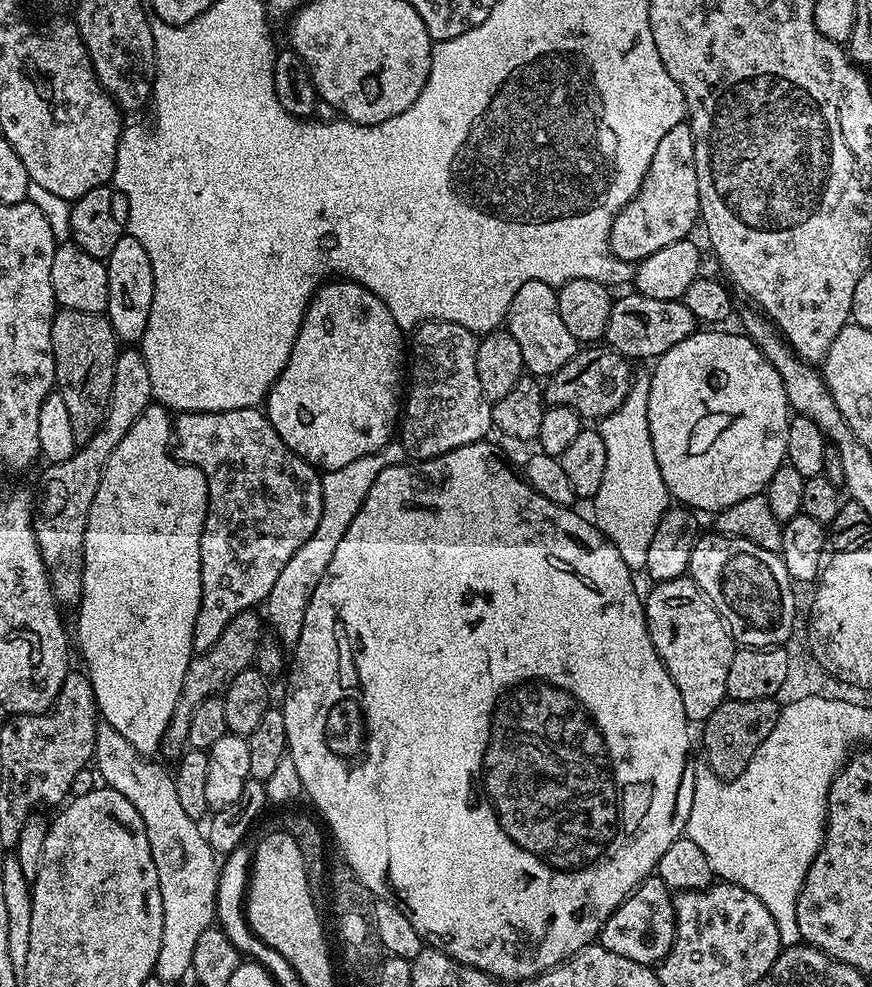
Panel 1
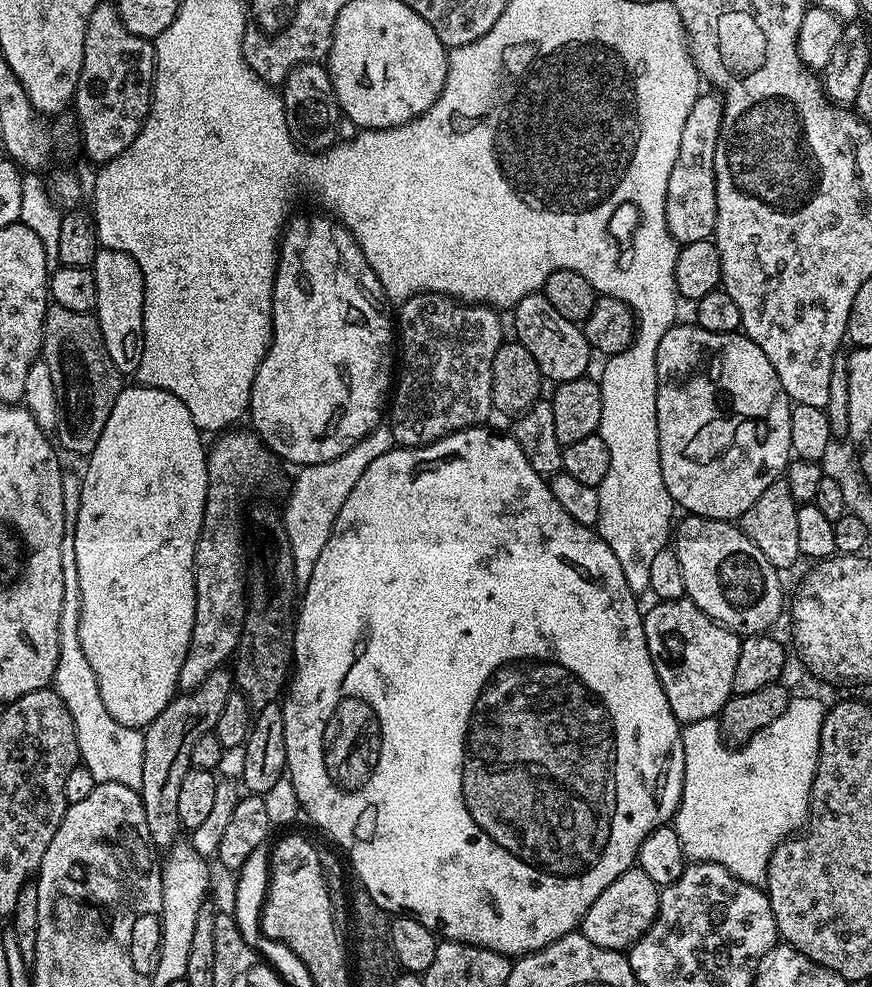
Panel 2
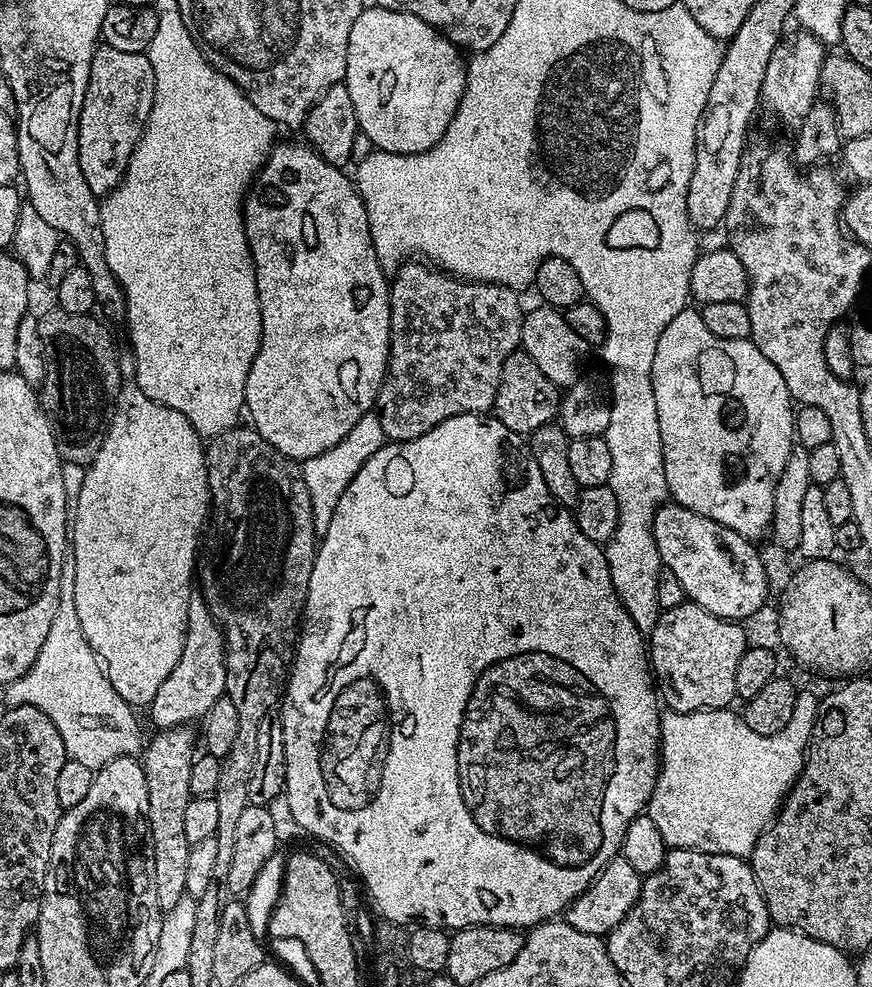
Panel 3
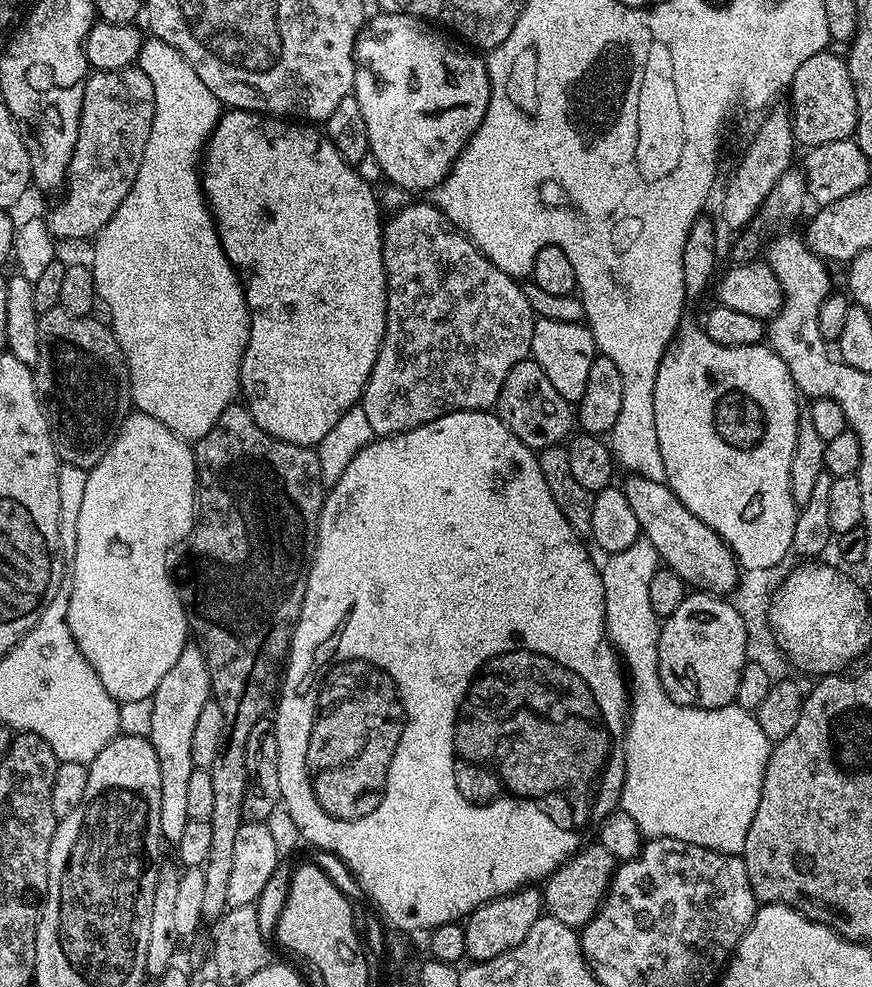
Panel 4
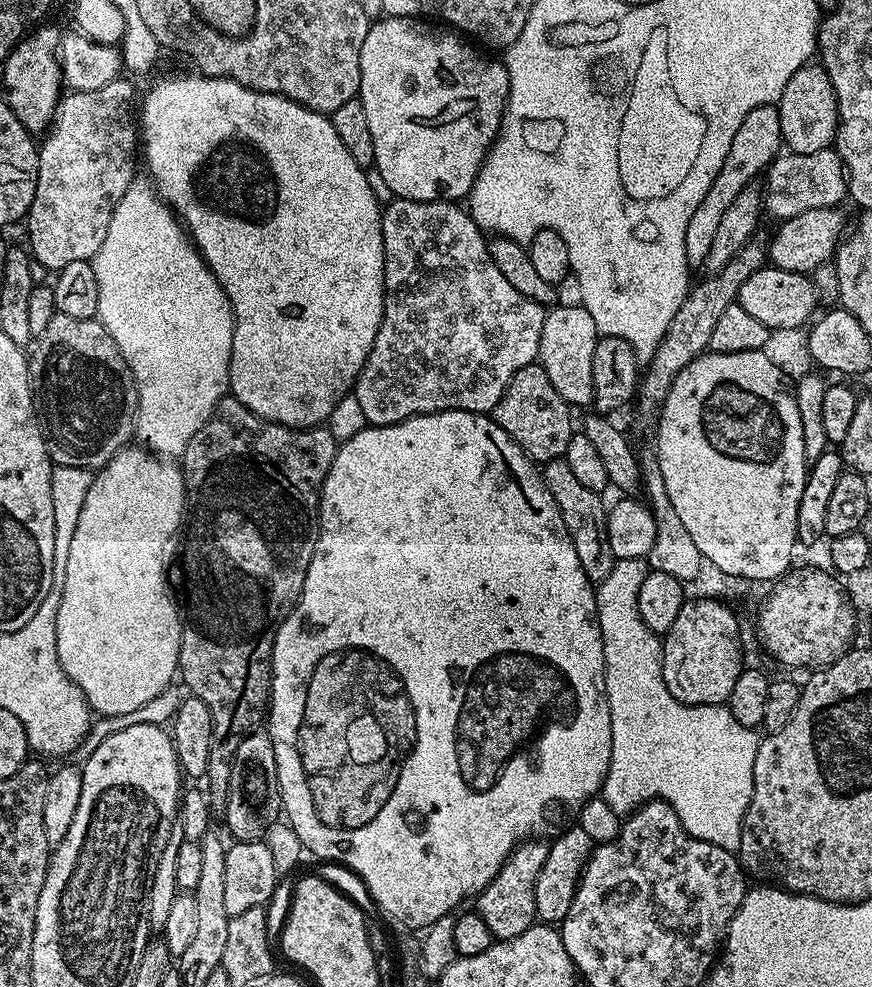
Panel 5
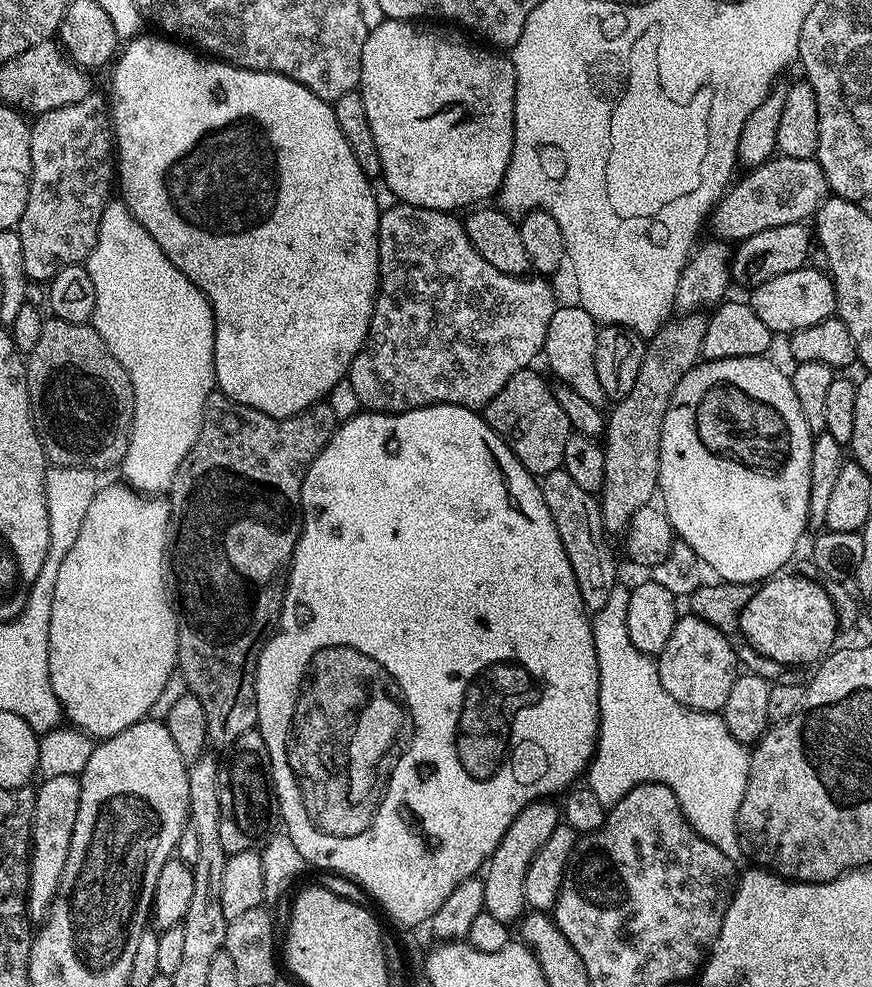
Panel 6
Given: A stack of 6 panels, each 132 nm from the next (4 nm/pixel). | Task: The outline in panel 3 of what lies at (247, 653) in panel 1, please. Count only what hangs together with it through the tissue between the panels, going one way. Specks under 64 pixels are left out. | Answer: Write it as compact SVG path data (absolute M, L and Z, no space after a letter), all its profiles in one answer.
M177 724L173 728L159 729L152 741L147 741L142 752L142 767L146 778L146 790L148 791L148 838L152 850L152 861L154 862L154 886L158 894L158 902L161 909L173 908L177 902L186 894L186 866L188 865L189 843L186 834L182 830L186 815L186 802L193 795L190 790L190 770L194 753L198 748L198 736L191 732L188 724Z

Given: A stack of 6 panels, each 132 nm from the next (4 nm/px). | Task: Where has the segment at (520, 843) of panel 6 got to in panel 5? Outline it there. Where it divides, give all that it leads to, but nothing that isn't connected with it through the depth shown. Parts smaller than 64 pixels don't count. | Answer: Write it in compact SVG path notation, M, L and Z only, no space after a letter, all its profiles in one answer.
M525 842L519 845L508 861L500 867L499 874L475 897L475 911L488 927L489 934L497 941L518 938L529 926L537 923L534 890L547 853L548 844L544 842Z

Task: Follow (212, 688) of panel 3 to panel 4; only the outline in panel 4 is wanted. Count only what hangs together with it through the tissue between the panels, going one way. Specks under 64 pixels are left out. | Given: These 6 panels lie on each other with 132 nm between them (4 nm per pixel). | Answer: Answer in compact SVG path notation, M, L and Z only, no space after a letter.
M189 642L184 645L182 654L178 654L178 662L170 666L166 678L158 682L156 691L150 697L152 713L148 716L148 732L150 743L156 749L156 757L160 763L162 778L162 806L160 807L160 836L168 839L172 845L179 845L182 830L186 830L186 822L190 819L186 810L186 793L192 763L192 739L194 726L198 723L198 714L202 714L202 706L212 696L212 675L208 669L208 657L199 643Z

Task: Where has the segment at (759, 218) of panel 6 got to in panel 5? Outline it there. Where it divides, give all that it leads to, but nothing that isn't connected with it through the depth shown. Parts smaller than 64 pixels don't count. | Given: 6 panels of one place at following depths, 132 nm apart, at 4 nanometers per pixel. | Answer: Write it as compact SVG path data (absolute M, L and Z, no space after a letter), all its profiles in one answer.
M835 147L823 148L814 154L788 152L777 155L766 170L767 176L766 208L779 218L797 216L806 210L835 208L843 205L848 196L846 165Z

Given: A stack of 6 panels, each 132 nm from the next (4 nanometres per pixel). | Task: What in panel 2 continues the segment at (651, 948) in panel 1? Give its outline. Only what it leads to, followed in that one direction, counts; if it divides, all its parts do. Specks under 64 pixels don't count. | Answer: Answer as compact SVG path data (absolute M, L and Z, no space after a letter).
M639 866L628 868L598 898L594 898L594 906L586 910L586 914L580 919L578 929L594 946L602 946L606 950L624 952L637 944L650 930L656 921L656 915L660 909L660 888Z

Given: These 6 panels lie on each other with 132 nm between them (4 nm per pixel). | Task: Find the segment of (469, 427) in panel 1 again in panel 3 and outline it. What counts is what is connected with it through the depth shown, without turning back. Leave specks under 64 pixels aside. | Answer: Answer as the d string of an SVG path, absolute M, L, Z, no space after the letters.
M412 262L395 273L390 284L392 298L392 346L388 353L388 375L384 377L384 385L380 387L378 401L378 415L381 420L382 430L389 441L413 440L446 422L450 418L460 415L462 412L474 412L484 414L496 403L496 391L498 390L498 378L502 374L502 362L511 352L520 348L520 322L522 319L521 297L510 288L503 288L500 284L482 284L479 282L465 282L459 278L451 278L436 270L430 272Z

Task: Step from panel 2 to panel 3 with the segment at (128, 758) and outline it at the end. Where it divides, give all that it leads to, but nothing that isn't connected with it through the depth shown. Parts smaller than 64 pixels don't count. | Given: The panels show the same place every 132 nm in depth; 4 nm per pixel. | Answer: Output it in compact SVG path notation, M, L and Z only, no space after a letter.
M71 563L62 566L60 597L54 622L50 622L50 634L34 666L21 680L7 685L8 704L33 704L42 710L58 726L68 751L69 760L82 762L99 770L125 758L136 758L142 752L140 724L136 721L133 705L128 704L114 690L96 658L96 652L82 634L82 622L78 622L78 606L74 606L74 570Z

